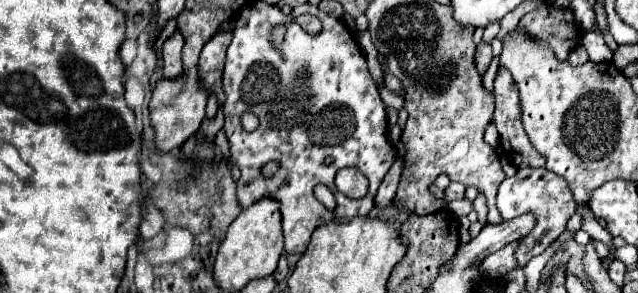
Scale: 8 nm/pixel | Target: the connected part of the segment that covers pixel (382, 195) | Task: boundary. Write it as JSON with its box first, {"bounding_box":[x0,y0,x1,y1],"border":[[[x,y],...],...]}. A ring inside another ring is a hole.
{"bounding_box":[374,156,404,206],"border":[[[396,156],[392,168],[388,170],[388,174],[384,176],[378,192],[376,192],[376,198],[374,202],[380,204],[380,206],[386,206],[390,204],[390,200],[396,196],[396,188],[398,188],[398,180],[400,180],[400,174],[402,174],[402,162],[404,158],[402,156]]]}

